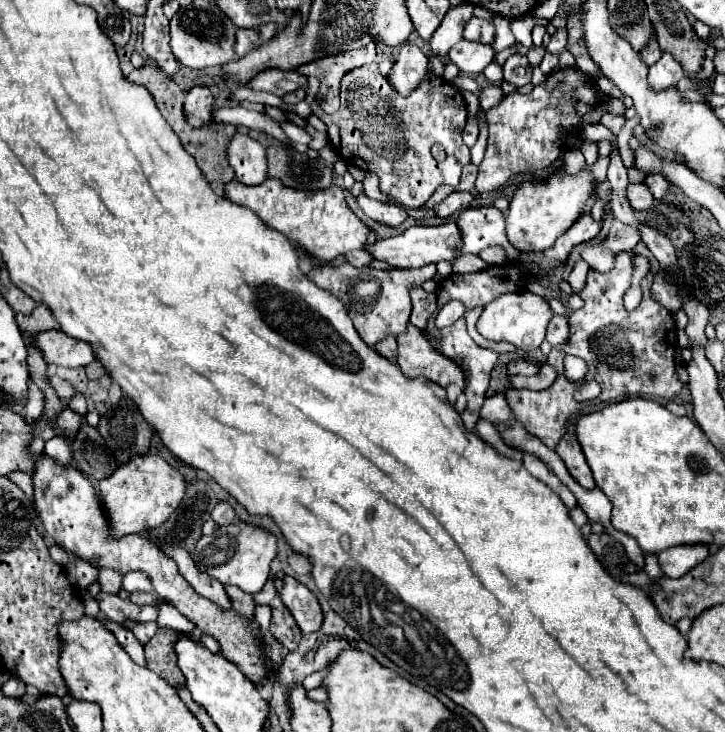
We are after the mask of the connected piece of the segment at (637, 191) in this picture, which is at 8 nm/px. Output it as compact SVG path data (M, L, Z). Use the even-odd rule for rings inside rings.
M629 183L625 195L635 211L647 211L653 205L653 195L649 193L645 183Z

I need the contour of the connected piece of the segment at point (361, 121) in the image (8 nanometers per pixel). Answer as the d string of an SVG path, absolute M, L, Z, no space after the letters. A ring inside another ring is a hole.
M367 65L361 69L353 69L347 75L347 85L341 85L341 107L335 115L319 115L319 119L327 125L327 137L335 153L347 161L349 165L355 165L367 173L373 173L379 177L379 189L395 199L405 209L419 209L427 203L427 199L433 195L437 185L459 185L461 169L471 163L469 147L461 141L461 133L467 121L465 101L457 87L449 85L443 77L433 77L431 73L425 75L425 79L419 83L419 89L411 95L403 97L397 93L385 75L379 73L377 65ZM355 71L359 73L361 83L355 83ZM441 143L445 147L447 159L443 163L437 163L431 157L431 145Z

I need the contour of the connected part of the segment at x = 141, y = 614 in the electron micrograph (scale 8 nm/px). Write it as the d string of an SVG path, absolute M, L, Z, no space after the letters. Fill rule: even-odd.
M99 593L95 599L99 603L101 613L119 625L123 625L125 621L149 623L157 619L157 609L151 605L139 607L139 605L133 605L129 599L121 599L119 595L109 595L109 593Z

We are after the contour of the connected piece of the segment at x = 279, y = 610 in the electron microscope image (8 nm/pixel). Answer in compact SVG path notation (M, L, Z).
M275 597L269 605L271 605L271 609L273 609L273 619L271 619L269 633L271 633L283 647L287 647L289 651L293 651L293 649L299 645L299 639L301 639L301 631L297 629L297 623L295 623L293 615L291 615L289 609L281 603L279 597Z

